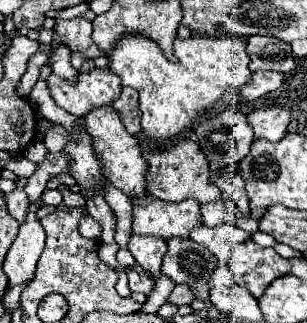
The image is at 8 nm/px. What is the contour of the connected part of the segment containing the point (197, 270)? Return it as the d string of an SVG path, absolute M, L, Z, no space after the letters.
M169 239L163 259L163 273L175 283L191 285L197 299L209 299L209 275L217 267L217 257L191 239Z

